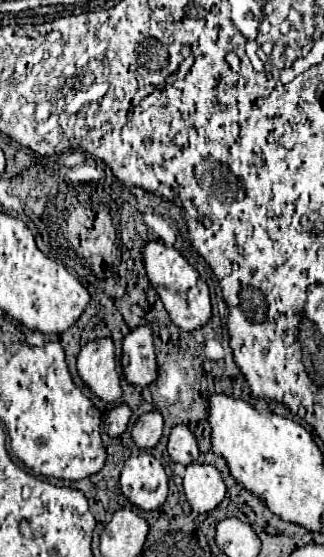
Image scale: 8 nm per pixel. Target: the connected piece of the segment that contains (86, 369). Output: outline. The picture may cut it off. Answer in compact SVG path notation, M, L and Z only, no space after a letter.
M110 338L86 342L76 358L82 382L102 400L116 402L122 396L120 376L116 372L116 354Z

